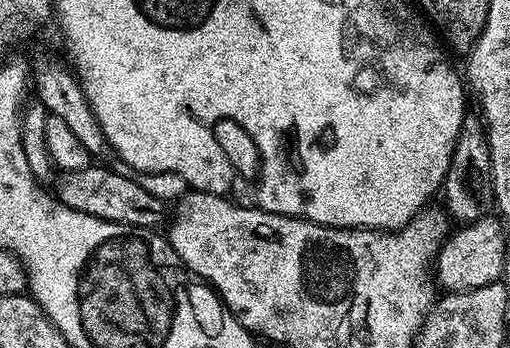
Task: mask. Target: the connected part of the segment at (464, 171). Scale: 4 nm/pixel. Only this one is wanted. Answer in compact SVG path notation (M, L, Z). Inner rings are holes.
M468 116L464 119L462 128L458 132L456 147L452 153L452 163L444 177L443 194L445 202L443 205L446 207L447 213L455 221L457 218L457 223L460 224L467 224L483 218L493 209L490 144L488 143L488 131L479 117Z

